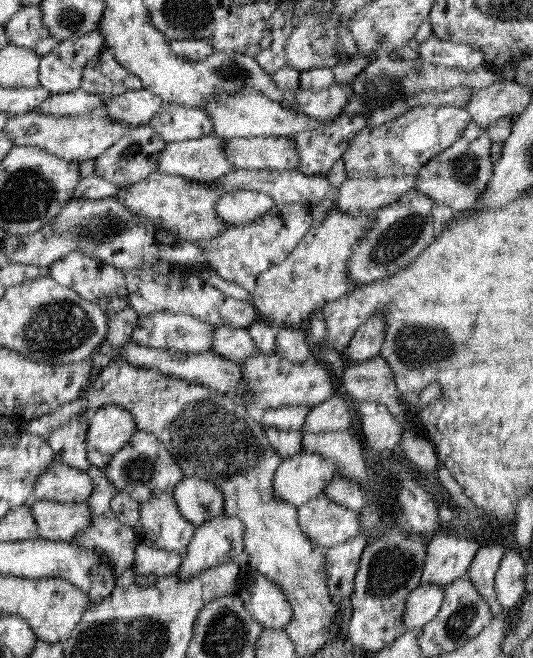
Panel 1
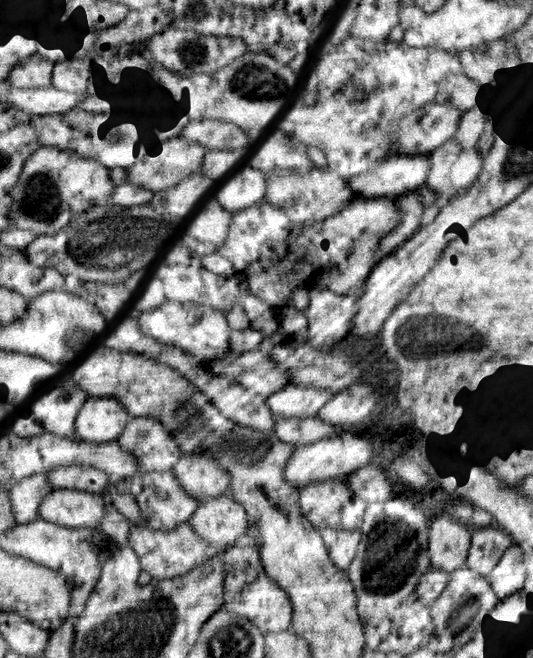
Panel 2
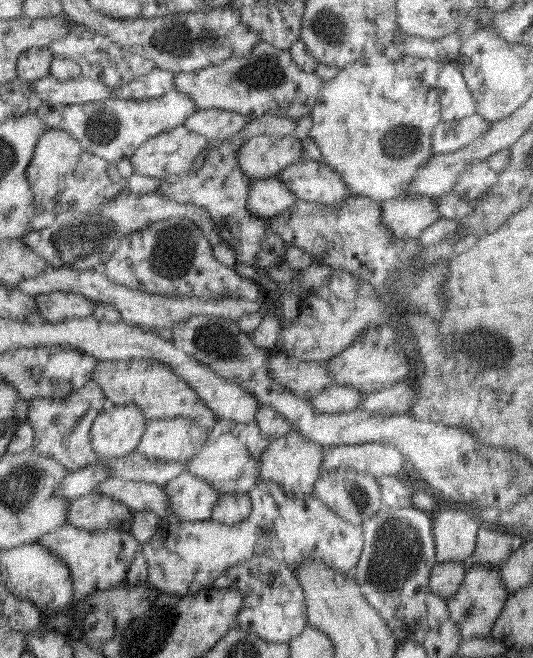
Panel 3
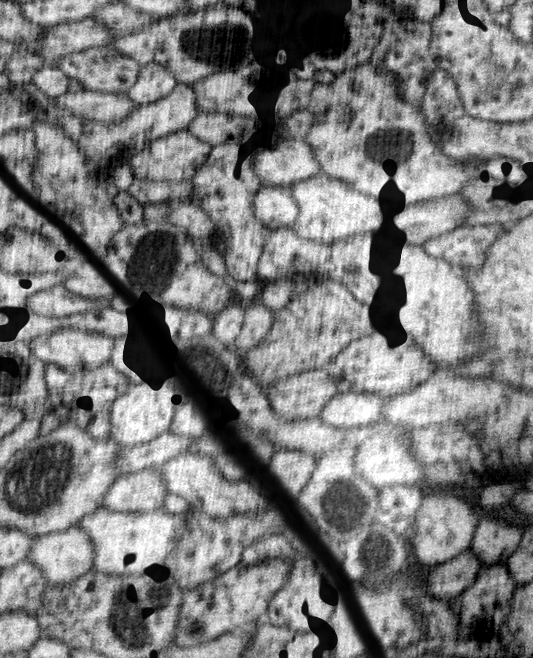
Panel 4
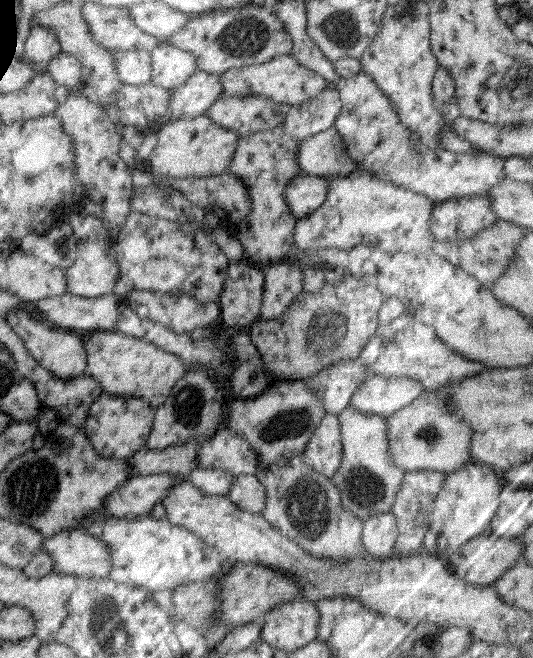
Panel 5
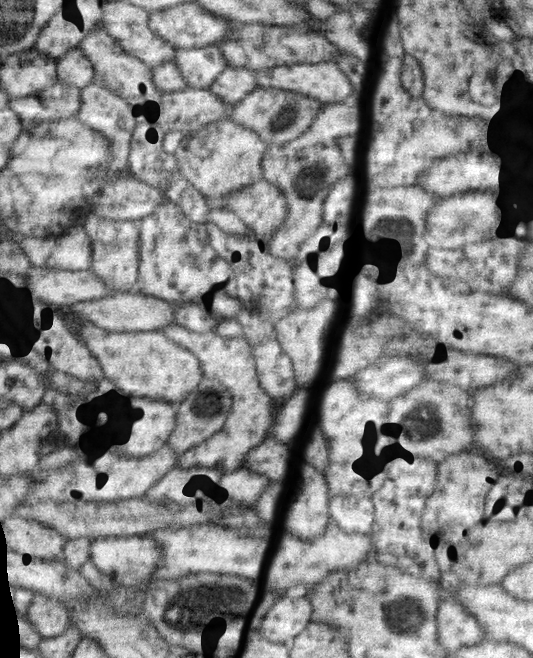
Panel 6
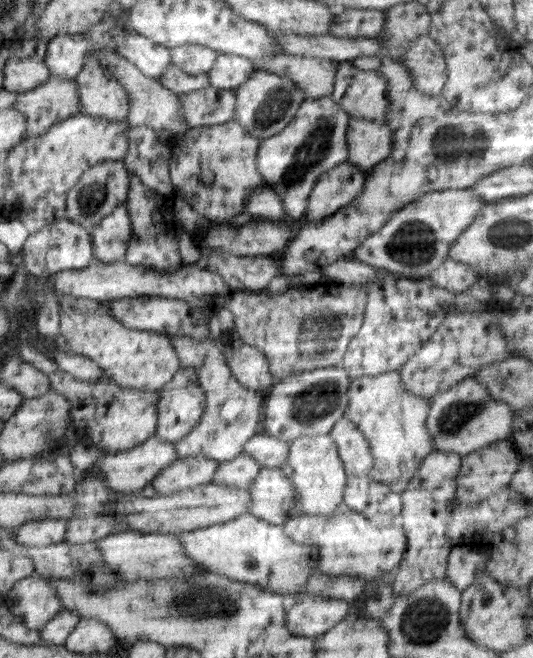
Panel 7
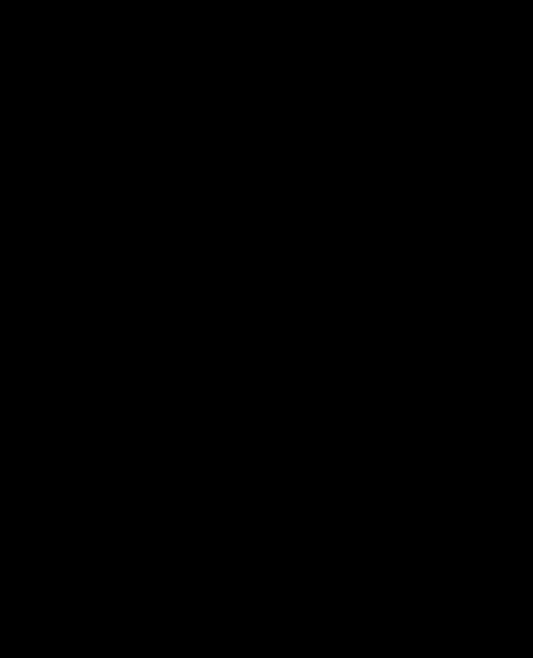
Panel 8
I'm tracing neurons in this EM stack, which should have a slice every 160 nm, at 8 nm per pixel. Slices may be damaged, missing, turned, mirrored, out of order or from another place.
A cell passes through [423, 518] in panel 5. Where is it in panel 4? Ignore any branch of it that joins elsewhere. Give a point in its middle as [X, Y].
[398, 504]

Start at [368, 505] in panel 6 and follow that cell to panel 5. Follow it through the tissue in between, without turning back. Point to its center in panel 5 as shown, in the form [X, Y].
[380, 531]

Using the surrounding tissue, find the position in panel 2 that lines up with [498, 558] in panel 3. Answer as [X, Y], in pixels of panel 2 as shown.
[494, 555]

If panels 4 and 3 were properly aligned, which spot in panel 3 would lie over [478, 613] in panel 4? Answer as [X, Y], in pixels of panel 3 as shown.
[488, 606]

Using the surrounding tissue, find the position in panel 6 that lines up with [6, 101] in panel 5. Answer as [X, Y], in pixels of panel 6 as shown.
[16, 103]

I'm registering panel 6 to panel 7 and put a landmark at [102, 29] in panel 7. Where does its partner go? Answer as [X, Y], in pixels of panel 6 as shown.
[116, 32]

